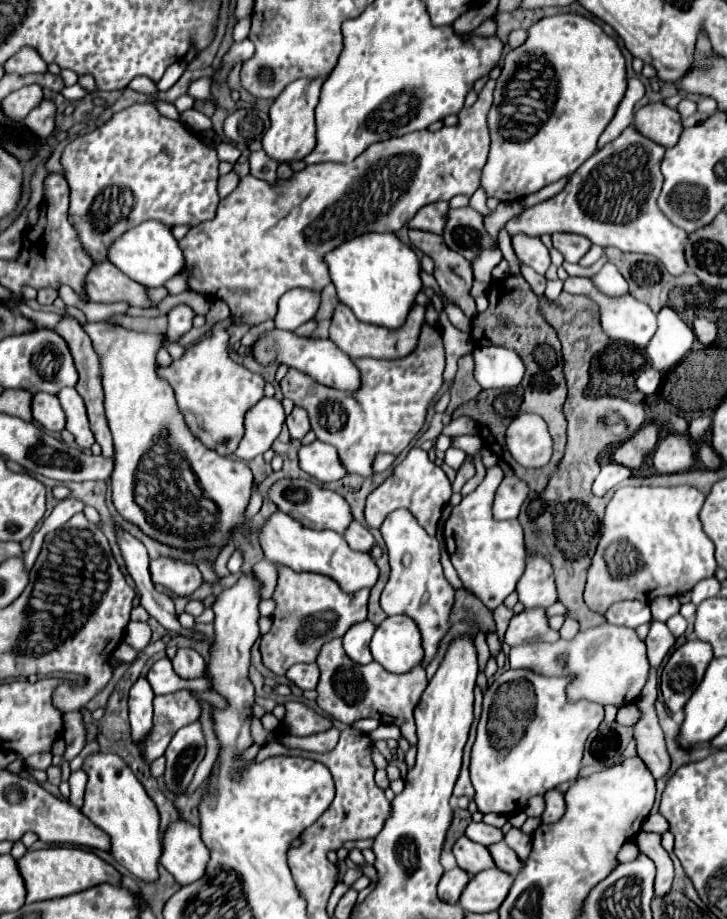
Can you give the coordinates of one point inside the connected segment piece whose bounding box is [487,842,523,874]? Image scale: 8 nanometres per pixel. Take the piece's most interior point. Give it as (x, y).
(505, 858)

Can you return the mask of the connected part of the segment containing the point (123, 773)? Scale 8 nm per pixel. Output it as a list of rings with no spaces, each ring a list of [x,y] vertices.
[[[89,754],[83,762],[87,774],[85,802],[81,812],[97,824],[111,838],[111,856],[127,868],[131,874],[145,882],[157,880],[157,866],[161,858],[161,830],[159,812],[153,800],[147,796],[141,782],[135,778],[133,770],[117,754]]]

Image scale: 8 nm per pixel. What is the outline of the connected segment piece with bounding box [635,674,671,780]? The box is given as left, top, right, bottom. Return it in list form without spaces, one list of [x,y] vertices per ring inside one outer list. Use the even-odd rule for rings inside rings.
[[[649,676],[639,700],[635,702],[641,708],[641,720],[635,724],[635,740],[637,740],[637,754],[651,770],[653,778],[659,780],[669,772],[671,760],[665,748],[663,730],[657,722],[655,704],[657,700],[657,676]]]

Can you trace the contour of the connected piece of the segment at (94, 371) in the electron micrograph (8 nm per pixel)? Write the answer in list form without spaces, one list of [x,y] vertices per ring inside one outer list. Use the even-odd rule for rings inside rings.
[[[63,314],[63,318],[59,320],[59,324],[55,326],[55,332],[61,334],[73,354],[73,360],[75,360],[75,366],[77,366],[77,372],[79,372],[79,382],[77,382],[77,392],[79,396],[83,398],[85,406],[87,406],[87,416],[89,416],[89,424],[91,424],[91,430],[93,430],[93,436],[95,436],[95,442],[101,446],[103,450],[103,456],[113,456],[113,440],[111,440],[111,432],[109,432],[109,426],[107,426],[107,418],[105,418],[105,408],[103,408],[103,388],[101,388],[101,368],[99,368],[99,356],[95,354],[93,350],[93,344],[87,336],[87,332],[81,328],[81,324],[69,316],[69,314]]]

